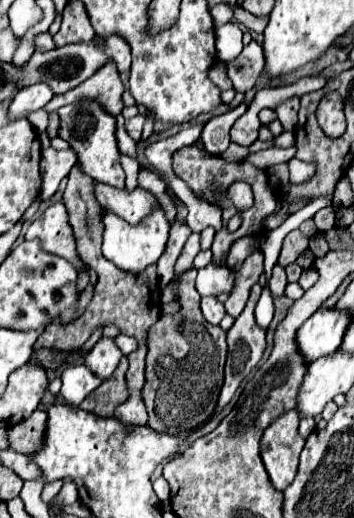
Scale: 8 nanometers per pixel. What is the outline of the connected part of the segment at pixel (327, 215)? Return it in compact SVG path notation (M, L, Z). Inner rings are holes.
M333 206L319 210L319 212L313 216L313 222L315 222L315 226L317 226L319 232L325 232L325 230L333 228L333 226L335 226L335 210L333 210Z

